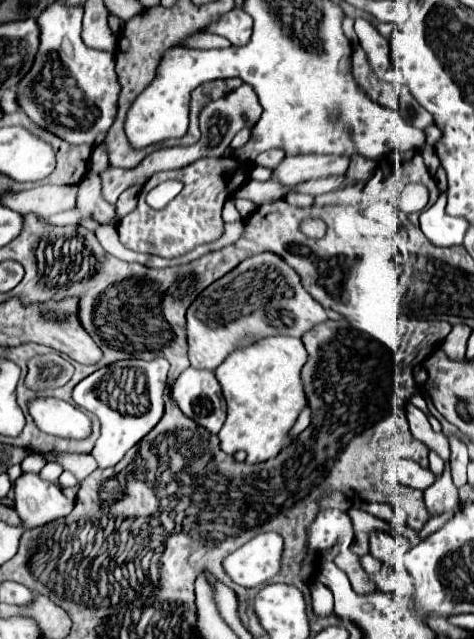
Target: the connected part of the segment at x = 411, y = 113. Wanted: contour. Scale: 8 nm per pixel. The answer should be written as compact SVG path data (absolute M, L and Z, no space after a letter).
M404 87L400 91L400 115L404 117L404 121L408 121L408 125L416 127L416 129L426 129L430 125L434 125L432 115L412 97L412 93L408 91L408 87Z

